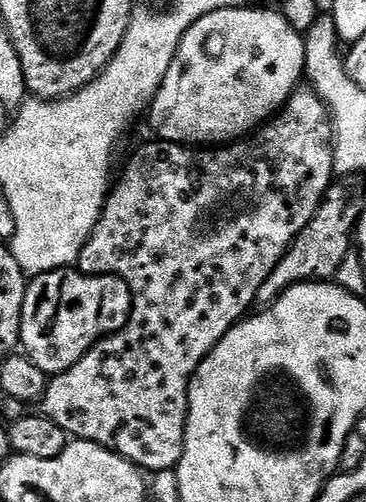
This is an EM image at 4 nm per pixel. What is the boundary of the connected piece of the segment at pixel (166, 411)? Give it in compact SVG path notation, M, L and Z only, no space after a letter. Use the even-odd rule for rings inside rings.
M295 91L277 114L240 140L221 146L187 146L154 138L151 139L151 144L146 144L131 154L122 177L119 180L117 177L116 183L106 197L106 204L102 207L100 218L80 250L76 265L77 271L84 272L87 276L120 277L130 291L130 317L119 332L104 336L97 344L93 344L84 354L84 358L76 362L76 366L49 377L40 396L41 415L56 422L56 426L64 429L67 437L98 444L117 456L123 456L139 469L147 473L150 471L150 474L177 469L182 457L182 443L186 433L186 410L190 405L190 381L195 369L218 345L224 334L247 315L246 307L252 302L255 303L260 286L268 278L270 271L280 262L280 258L294 241L294 237L298 235L298 231L314 216L318 204L322 201L322 195L329 190L336 176L332 149L334 129L331 128L327 105L315 91L302 91Z

